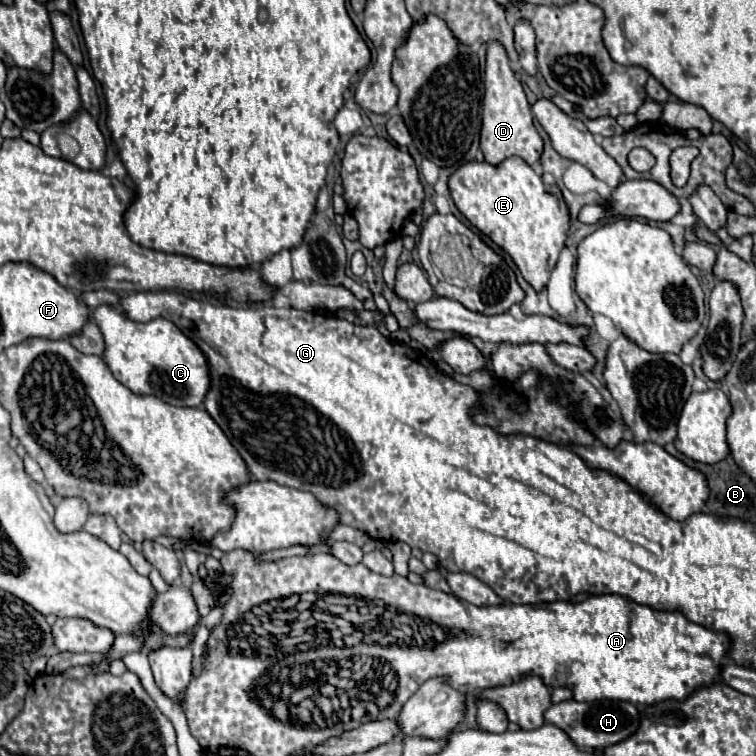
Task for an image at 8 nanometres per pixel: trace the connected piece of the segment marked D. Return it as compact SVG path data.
M489 41L487 45L487 67L483 85L485 85L485 97L483 97L483 121L481 121L481 151L485 155L485 161L497 165L507 157L517 155L525 159L529 165L537 163L543 151L543 139L539 137L533 125L531 105L527 101L523 85L517 79L515 71L511 69L505 47L499 41Z

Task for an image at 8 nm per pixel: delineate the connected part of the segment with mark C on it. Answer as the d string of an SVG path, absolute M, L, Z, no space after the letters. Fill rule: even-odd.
M101 305L93 313L105 339L105 363L113 371L115 379L137 395L153 395L169 405L177 407L201 407L211 387L209 363L205 355L189 337L177 329L171 321L157 317L149 323L135 323L121 311Z

